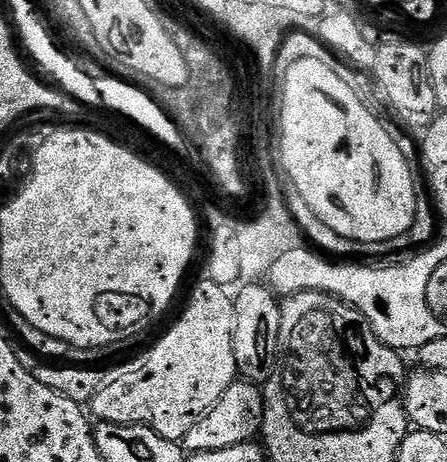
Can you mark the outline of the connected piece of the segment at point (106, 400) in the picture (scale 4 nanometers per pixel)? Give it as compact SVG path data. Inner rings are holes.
M209 278L203 280L203 284L195 286L182 317L151 348L143 351L141 362L133 370L118 375L109 386L103 386L90 399L88 412L95 421L103 424L143 424L164 438L180 442L184 434L200 422L202 415L224 398L224 390L239 379L234 353L234 296L226 293L229 291L223 285Z

